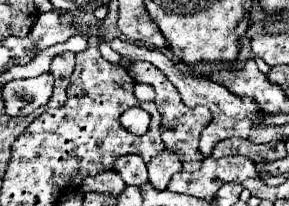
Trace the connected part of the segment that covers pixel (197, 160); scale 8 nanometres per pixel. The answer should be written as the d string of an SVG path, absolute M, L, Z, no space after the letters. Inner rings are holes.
M138 61L138 63L132 63L132 67L126 67L126 69L128 69L128 73L132 75L134 81L154 87L154 91L156 91L154 103L156 103L156 107L162 115L162 141L168 149L174 149L184 157L182 159L184 161L184 171L196 171L204 161L204 157L198 151L198 139L200 139L202 129L212 121L212 113L208 111L208 107L194 107L194 109L186 107L180 99L178 89L152 63Z

